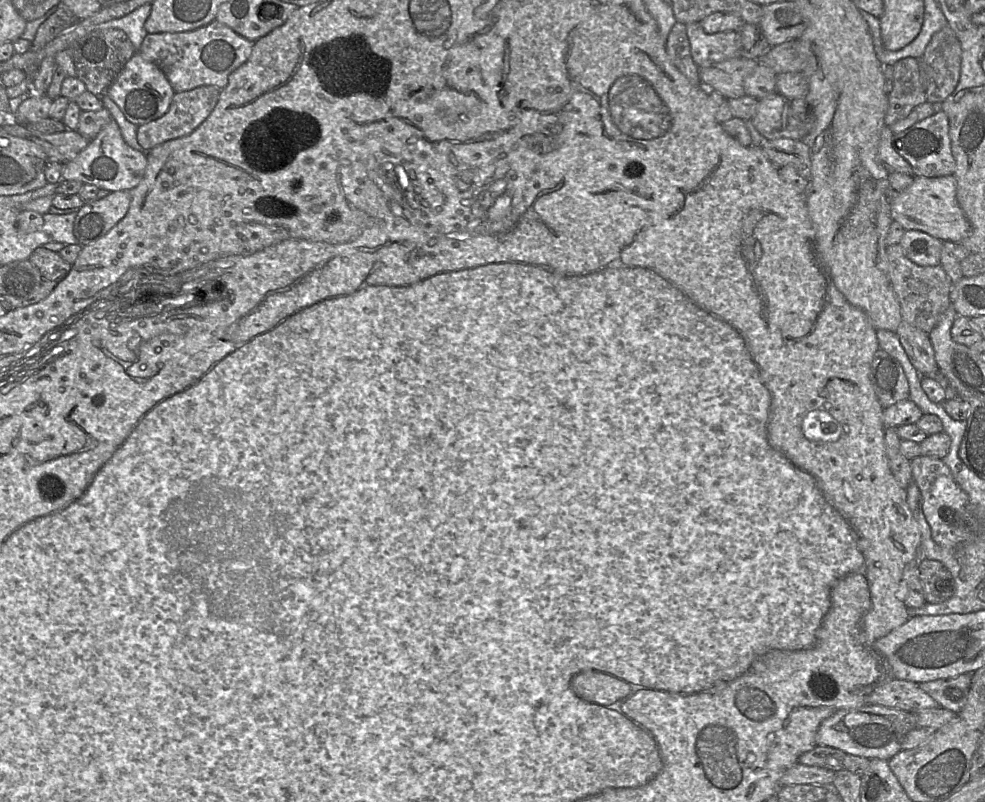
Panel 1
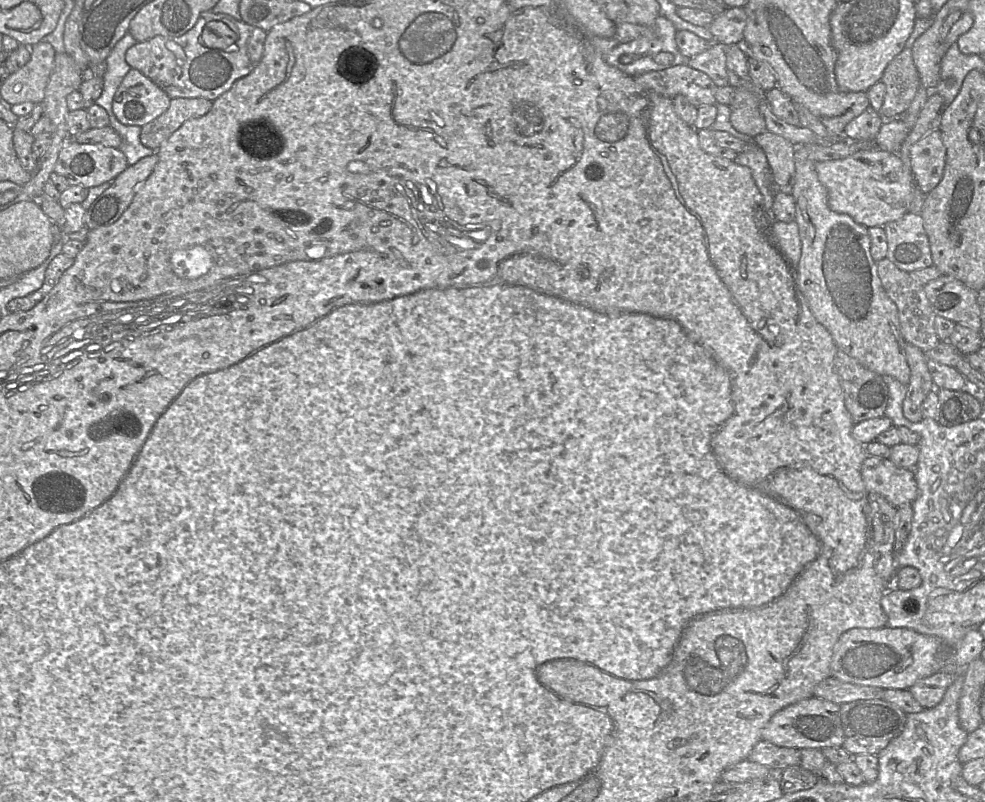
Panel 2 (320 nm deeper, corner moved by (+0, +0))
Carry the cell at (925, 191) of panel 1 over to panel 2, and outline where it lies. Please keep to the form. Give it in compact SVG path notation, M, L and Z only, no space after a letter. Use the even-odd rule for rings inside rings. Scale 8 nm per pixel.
M901 119L885 121L876 136L876 148L862 149L839 160L816 162L815 170L827 190L829 208L848 214L867 228L884 227L909 212L916 184L911 168L906 167L898 156L909 131Z

